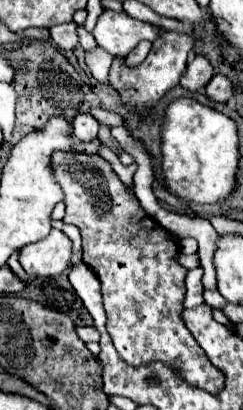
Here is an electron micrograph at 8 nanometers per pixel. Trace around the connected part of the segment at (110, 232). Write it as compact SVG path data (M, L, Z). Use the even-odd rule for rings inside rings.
M54 152L52 158L54 178L64 192L66 204L66 222L74 224L82 232L82 250L84 250L84 264L88 264L102 284L102 298L106 310L106 330L112 336L114 348L120 358L138 368L148 366L152 362L162 362L174 370L178 378L186 384L202 388L210 394L218 394L224 388L224 374L206 358L204 350L196 344L194 336L188 332L182 312L184 312L184 294L186 284L184 278L188 270L178 264L178 242L172 234L154 222L140 206L138 198L134 196L132 186L124 186L114 168L98 154L84 154L84 152Z

